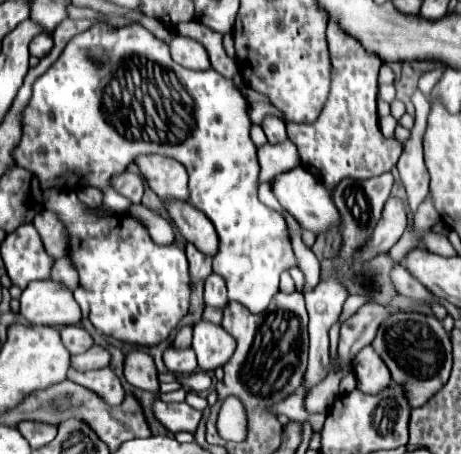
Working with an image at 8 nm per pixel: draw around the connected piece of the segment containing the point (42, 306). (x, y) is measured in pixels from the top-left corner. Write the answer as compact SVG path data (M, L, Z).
M51 280L31 282L19 298L19 314L29 324L67 326L79 324L81 310L73 294Z

